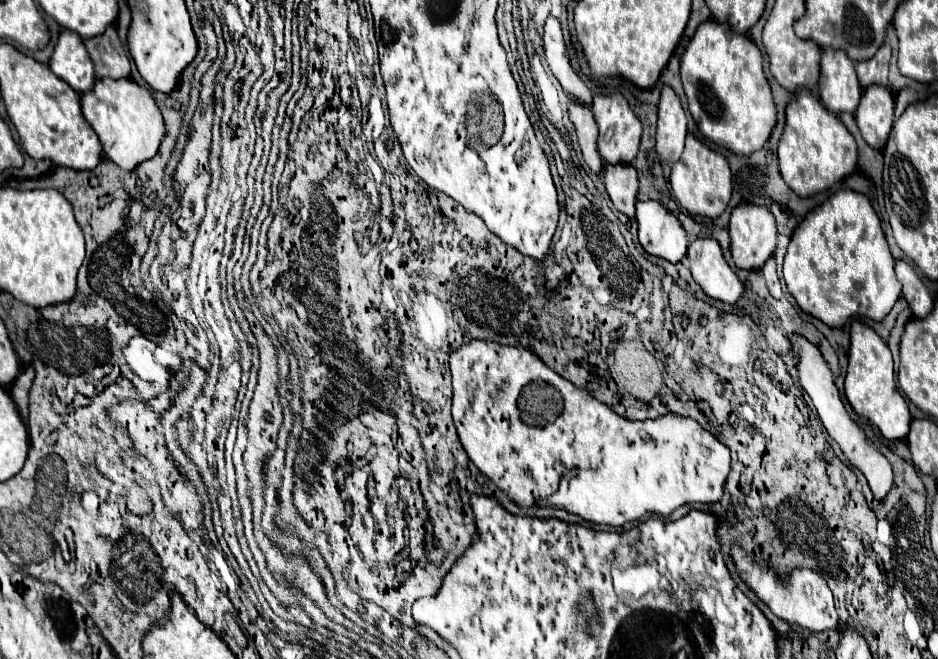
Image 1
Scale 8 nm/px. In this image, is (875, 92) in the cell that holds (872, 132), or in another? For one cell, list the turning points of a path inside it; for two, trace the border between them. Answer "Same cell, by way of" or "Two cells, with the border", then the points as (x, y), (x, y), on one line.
Same cell, by way of (865, 128)

